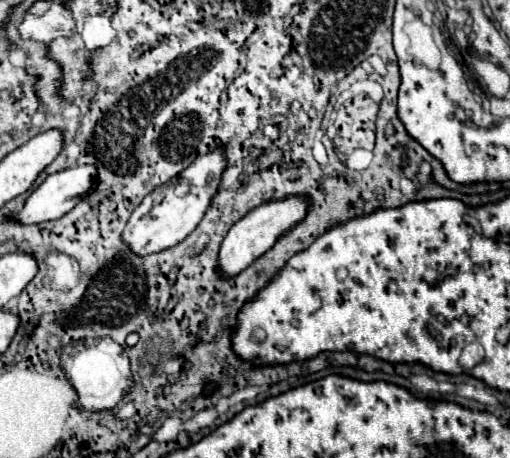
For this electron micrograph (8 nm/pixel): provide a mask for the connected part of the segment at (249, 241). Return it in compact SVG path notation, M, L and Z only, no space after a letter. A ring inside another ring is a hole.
M288 197L282 201L270 201L252 209L228 231L220 249L220 271L224 271L224 275L236 275L244 267L248 267L248 263L264 255L276 243L276 239L284 235L284 231L292 229L304 217L306 205L308 201L304 197Z

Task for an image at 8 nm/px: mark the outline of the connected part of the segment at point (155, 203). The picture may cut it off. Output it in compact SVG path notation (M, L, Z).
M216 147L212 153L194 159L194 163L186 167L178 177L172 177L168 183L156 187L150 195L146 195L124 229L124 239L130 243L132 251L136 251L138 255L148 255L174 247L176 243L186 239L186 235L196 229L208 205L216 197L226 163L226 147Z

